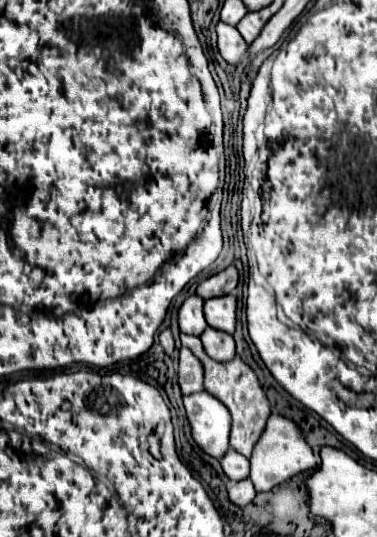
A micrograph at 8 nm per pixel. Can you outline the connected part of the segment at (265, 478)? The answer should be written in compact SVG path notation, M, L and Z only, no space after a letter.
M273 412L267 420L263 438L259 438L257 446L255 446L255 454L251 456L251 474L249 480L255 486L255 492L267 492L271 488L275 488L277 484L293 478L295 474L301 474L305 470L313 470L317 466L315 454L311 452L311 448L307 446L299 426L293 420L283 418L281 414Z

